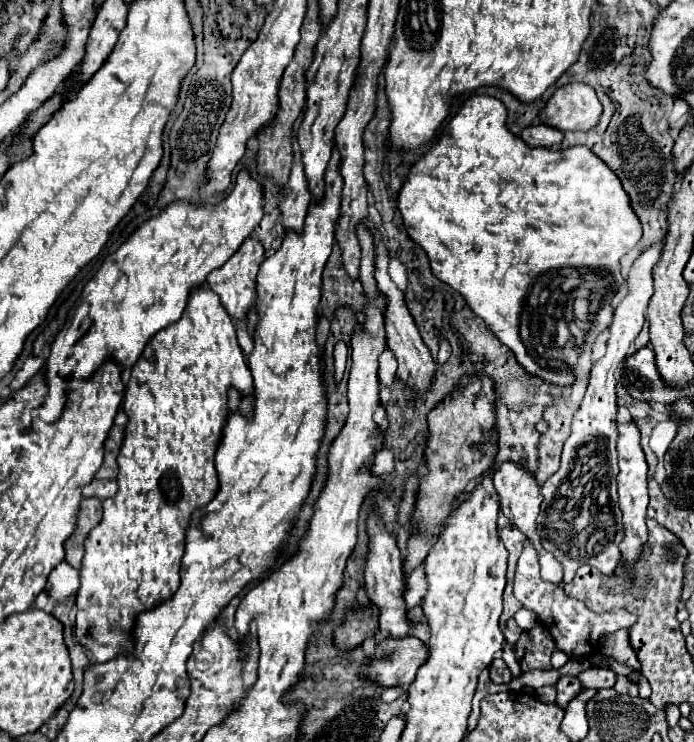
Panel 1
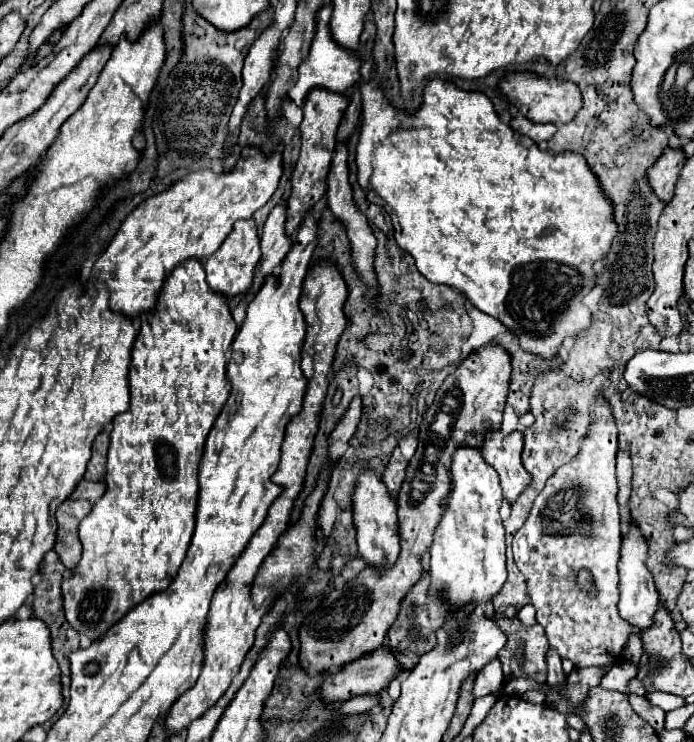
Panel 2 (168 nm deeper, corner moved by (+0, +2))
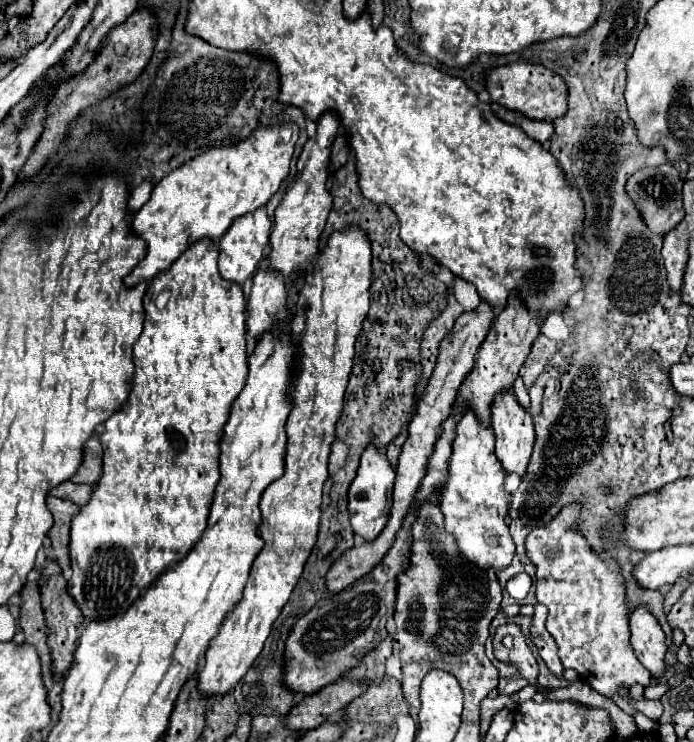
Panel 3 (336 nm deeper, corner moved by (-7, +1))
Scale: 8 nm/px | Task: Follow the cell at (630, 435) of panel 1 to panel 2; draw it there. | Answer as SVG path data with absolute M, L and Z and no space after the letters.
M629 524L629 532L623 538L623 546L621 546L621 560L619 560L619 590L621 590L621 600L619 600L619 612L621 618L625 622L629 622L637 634L641 634L643 630L647 630L647 626L651 626L653 616L657 612L657 602L659 602L659 594L655 590L653 578L649 574L649 570L645 568L645 560L647 560L647 542L641 536L641 532L637 530L637 526Z

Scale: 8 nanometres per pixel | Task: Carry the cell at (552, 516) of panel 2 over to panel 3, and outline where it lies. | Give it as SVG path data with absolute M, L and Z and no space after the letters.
M572 501L542 527L534 527L526 537L528 559L536 565L536 599L548 607L546 629L558 643L558 655L566 669L576 669L590 687L612 699L622 711L640 711L650 719L662 715L660 701L624 701L618 695L618 685L650 683L650 671L636 659L630 645L626 587L620 567L614 559L600 559L586 537L578 531L582 503Z

